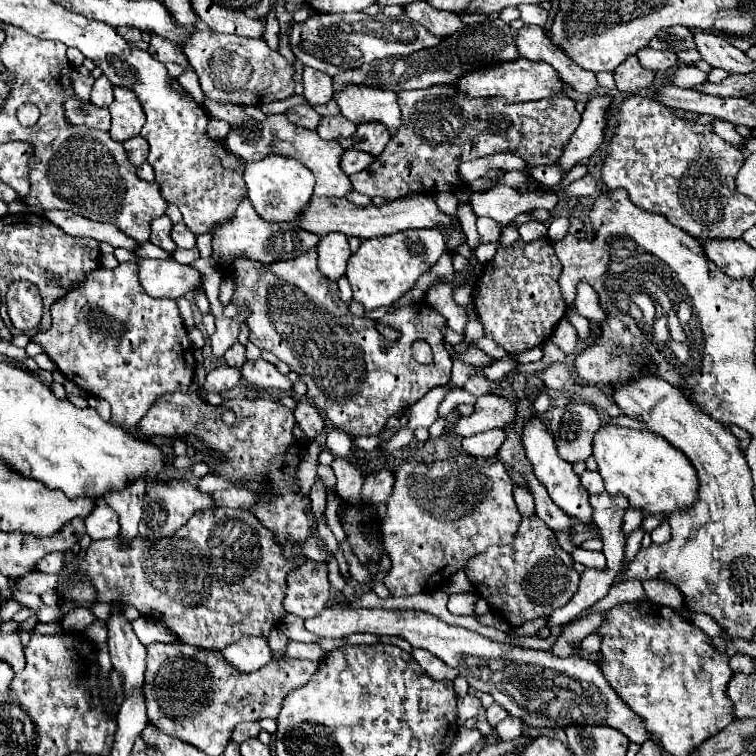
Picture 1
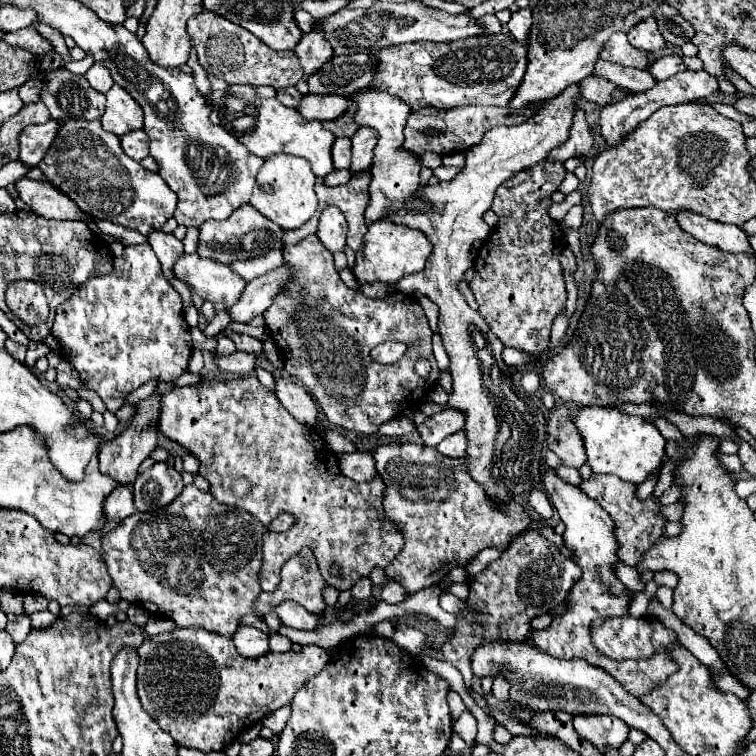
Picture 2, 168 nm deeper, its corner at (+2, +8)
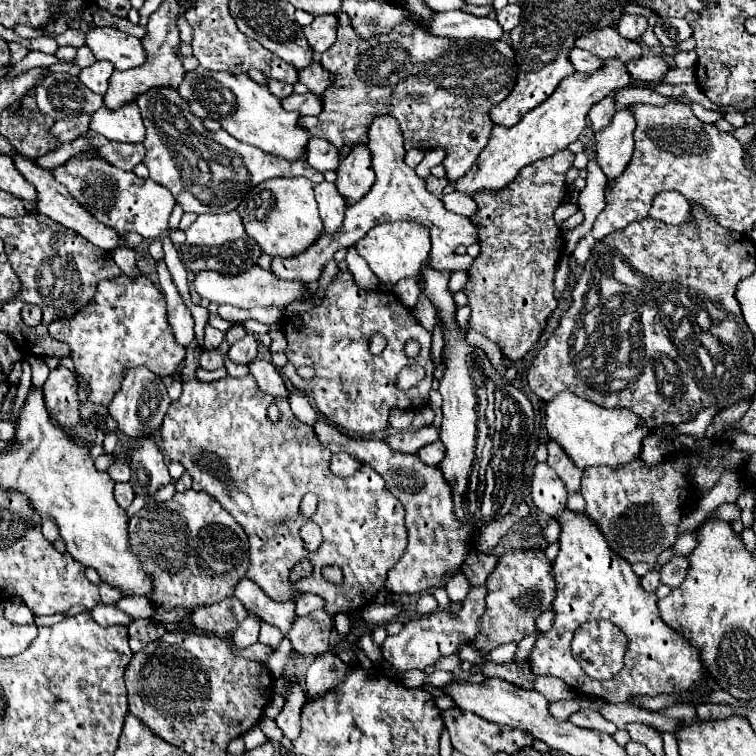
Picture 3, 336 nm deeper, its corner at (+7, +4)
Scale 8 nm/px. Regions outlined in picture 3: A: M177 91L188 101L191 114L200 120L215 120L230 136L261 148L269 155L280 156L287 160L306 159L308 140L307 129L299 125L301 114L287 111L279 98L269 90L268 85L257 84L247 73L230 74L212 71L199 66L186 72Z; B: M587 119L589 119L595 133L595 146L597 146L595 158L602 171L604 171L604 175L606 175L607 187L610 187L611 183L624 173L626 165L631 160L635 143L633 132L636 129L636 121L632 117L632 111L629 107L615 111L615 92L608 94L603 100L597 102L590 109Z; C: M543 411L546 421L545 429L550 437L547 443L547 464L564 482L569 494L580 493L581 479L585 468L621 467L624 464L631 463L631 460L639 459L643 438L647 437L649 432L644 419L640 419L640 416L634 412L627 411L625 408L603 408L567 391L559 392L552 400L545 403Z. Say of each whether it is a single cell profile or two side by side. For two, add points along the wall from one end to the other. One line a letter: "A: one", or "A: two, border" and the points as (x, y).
A: one
B: two, border (615, 111), (609, 124), (594, 132)
C: two, border (549, 441), (552, 440), (583, 470)

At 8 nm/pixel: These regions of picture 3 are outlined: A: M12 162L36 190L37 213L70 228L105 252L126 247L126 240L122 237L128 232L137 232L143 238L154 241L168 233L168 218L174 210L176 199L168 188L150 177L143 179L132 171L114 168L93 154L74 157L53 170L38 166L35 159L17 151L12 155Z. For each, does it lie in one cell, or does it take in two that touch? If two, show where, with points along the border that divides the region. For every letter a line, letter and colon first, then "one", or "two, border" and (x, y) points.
A: two, border (51, 170), (51, 174), (90, 213), (122, 235)

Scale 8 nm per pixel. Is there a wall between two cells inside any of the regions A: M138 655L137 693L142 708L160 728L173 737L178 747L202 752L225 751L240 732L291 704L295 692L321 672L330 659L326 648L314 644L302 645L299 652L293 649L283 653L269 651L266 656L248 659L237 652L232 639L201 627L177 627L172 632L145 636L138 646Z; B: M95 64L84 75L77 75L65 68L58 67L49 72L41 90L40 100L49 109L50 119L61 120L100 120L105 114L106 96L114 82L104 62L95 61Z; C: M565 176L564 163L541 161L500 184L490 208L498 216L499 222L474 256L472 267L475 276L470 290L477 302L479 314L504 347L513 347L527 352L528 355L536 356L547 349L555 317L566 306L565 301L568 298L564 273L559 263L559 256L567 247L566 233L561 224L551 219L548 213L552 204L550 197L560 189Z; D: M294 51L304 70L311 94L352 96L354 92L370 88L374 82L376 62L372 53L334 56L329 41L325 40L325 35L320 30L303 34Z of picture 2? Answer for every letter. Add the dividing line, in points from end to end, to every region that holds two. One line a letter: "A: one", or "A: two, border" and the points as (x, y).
A: one
B: two, border (84, 74), (88, 83), (95, 90), (104, 94)
C: one
D: two, border (333, 55), (316, 72), (306, 77)

